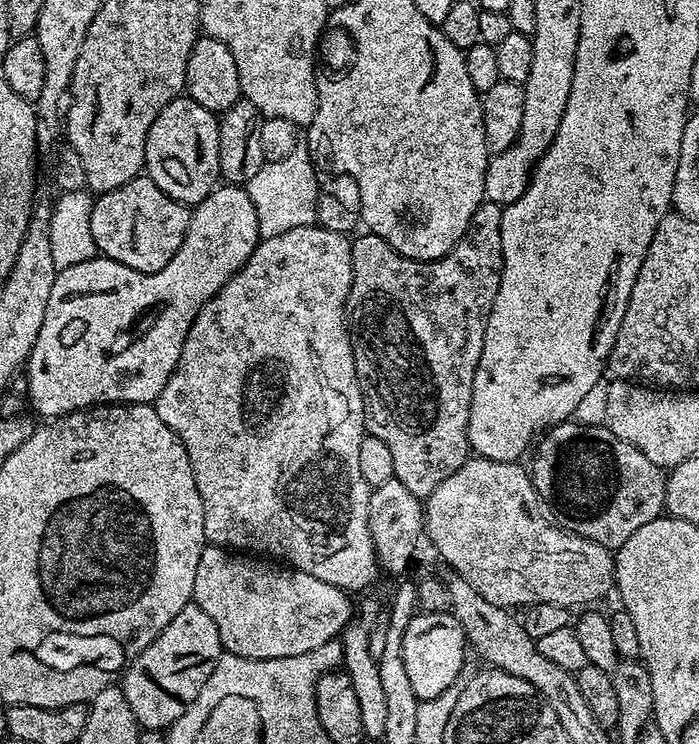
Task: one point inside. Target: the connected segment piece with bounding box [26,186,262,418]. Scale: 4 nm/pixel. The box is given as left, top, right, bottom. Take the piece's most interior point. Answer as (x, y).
(112, 335)

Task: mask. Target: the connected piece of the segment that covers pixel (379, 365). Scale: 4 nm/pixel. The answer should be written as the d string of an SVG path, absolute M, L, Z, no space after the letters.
M485 199L484 203L474 210L472 227L468 229L466 238L459 240L448 253L437 260L415 260L398 254L382 238L371 234L357 235L352 240L352 285L348 295L348 333L352 335L354 350L354 366L356 377L360 379L360 392L364 396L364 431L374 438L382 438L390 455L394 458L394 478L410 490L410 494L427 498L454 470L458 470L470 458L468 443L468 423L470 422L470 402L474 390L474 374L478 370L478 358L482 358L482 342L486 338L486 322L490 318L490 310L494 306L494 298L498 294L500 275L504 269L502 258L502 214L503 207L493 200Z

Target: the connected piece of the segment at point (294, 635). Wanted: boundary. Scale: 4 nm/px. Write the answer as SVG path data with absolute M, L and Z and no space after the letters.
M206 546L202 550L202 558L198 558L198 574L194 574L192 598L197 606L210 614L210 618L214 618L214 626L218 626L220 635L220 647L227 655L265 660L306 654L337 639L354 619L354 604L352 608L348 601L351 600L349 593L343 588L330 586L330 582L322 582L322 578L314 578L314 574L299 572L294 567L275 568L272 564L275 563L215 546Z

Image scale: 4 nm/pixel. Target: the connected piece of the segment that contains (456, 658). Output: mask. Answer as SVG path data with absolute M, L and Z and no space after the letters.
M451 611L420 612L412 619L402 638L402 662L419 701L436 698L461 679L460 672L465 671L465 651L464 631Z

